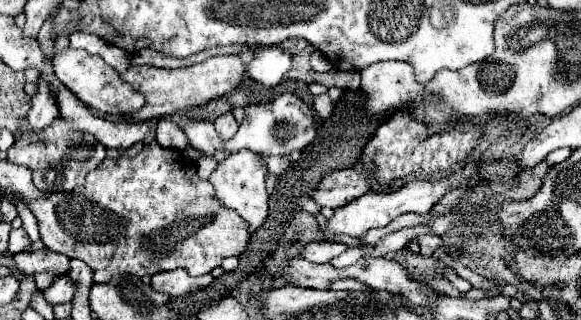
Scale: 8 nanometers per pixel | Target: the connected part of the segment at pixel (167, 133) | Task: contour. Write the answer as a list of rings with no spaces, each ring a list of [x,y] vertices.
[[[160,119],[160,123],[158,123],[156,141],[162,147],[178,149],[178,151],[184,151],[186,145],[188,145],[188,139],[186,139],[182,127],[178,123],[172,123],[172,121],[166,121],[166,119]]]

